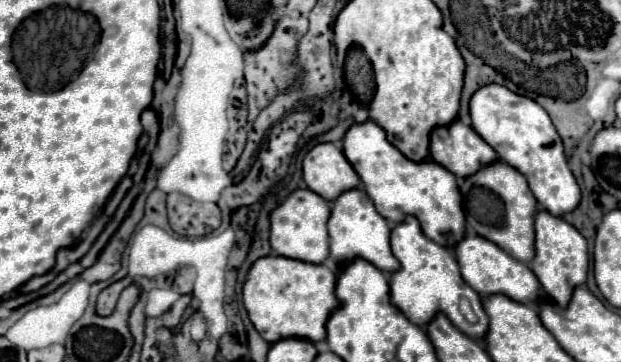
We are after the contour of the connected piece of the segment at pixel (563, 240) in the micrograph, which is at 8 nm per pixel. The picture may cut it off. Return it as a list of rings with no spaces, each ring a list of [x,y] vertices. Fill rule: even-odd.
[[[539,211],[535,217],[535,257],[531,261],[531,269],[537,275],[543,291],[555,301],[559,307],[567,307],[575,287],[583,285],[587,281],[589,271],[589,249],[585,237],[567,221],[561,217],[553,217],[547,211]]]

